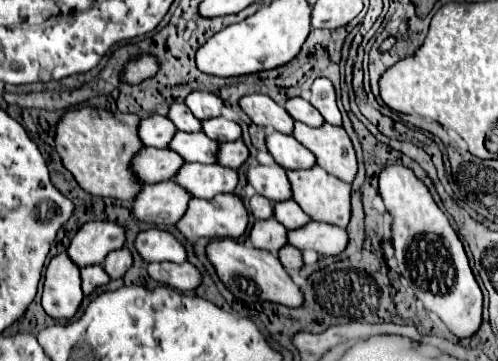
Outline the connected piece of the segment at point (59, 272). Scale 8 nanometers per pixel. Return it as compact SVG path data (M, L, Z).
M68 253L56 255L44 275L42 307L54 319L70 319L84 299L80 267Z

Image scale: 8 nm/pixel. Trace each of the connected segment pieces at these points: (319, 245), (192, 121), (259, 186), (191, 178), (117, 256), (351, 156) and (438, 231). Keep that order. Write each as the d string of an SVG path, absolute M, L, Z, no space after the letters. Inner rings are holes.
M310 221L308 225L288 231L288 241L290 245L298 247L298 249L312 249L318 251L320 255L340 255L348 243L348 231L330 223L322 223L322 221Z
M174 103L174 105L170 107L168 117L170 117L172 123L178 127L178 131L188 131L188 133L202 131L200 119L196 119L196 117L192 115L192 111L186 107L186 103Z
M256 165L248 169L248 183L258 195L270 199L272 203L292 199L292 185L286 171L280 165Z
M184 163L184 167L174 177L184 189L194 197L210 199L218 193L232 193L238 185L238 171L230 167L202 165L202 163Z
M124 247L124 249L118 249L118 251L112 251L108 253L106 261L104 261L104 269L106 273L112 277L112 279L118 279L118 277L124 277L124 273L132 267L134 263L134 257L132 253Z
M300 121L294 123L294 137L310 149L318 165L334 177L352 183L358 173L358 161L348 133L342 127L324 123L322 127L308 127Z
M390 165L378 177L380 195L394 217L392 243L400 273L410 281L416 297L434 311L456 337L472 337L482 325L482 291L468 265L462 241L444 211L434 203L426 185L404 165Z

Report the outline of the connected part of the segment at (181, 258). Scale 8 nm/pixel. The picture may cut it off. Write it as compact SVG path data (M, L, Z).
M148 229L138 233L136 237L136 249L142 255L142 259L150 261L172 261L172 263L184 263L188 261L186 247L164 229Z

